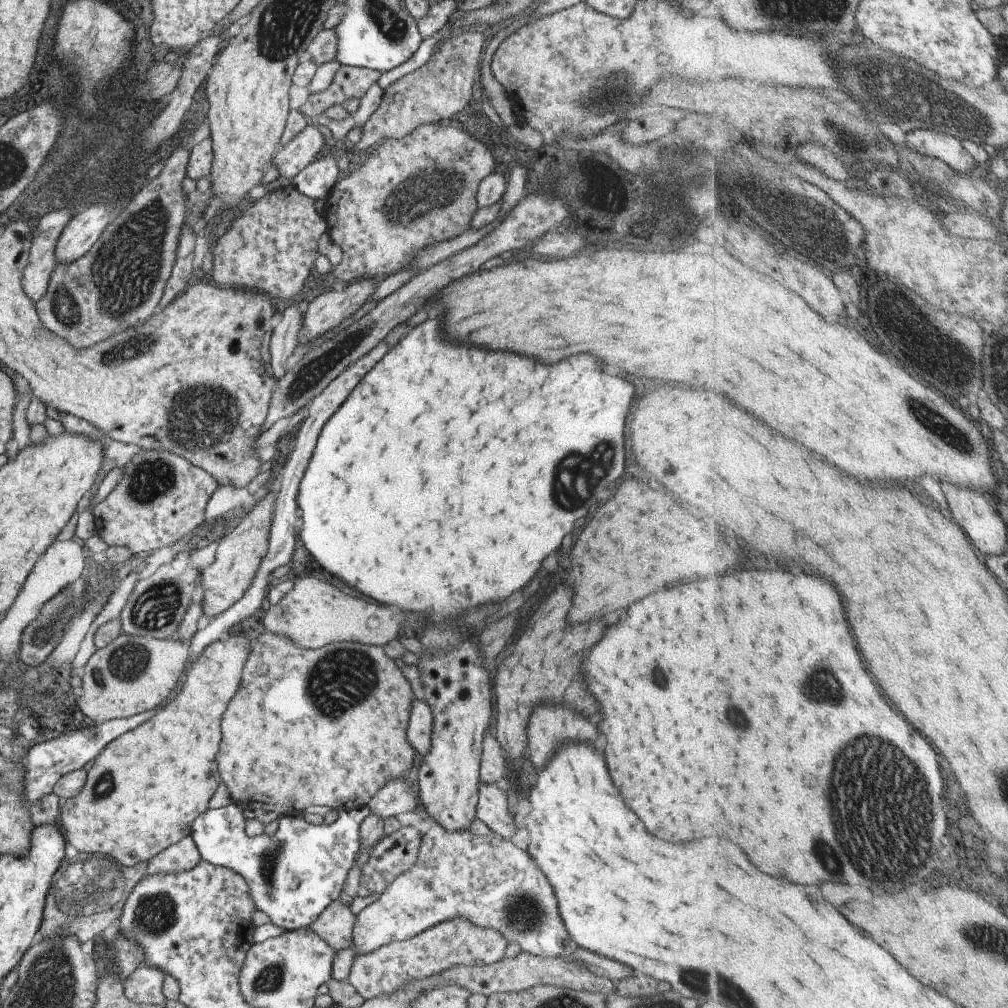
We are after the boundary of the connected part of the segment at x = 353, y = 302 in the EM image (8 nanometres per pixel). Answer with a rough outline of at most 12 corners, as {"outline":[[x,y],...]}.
{"outline":[[373,279],[347,283],[309,301],[301,343],[335,328],[371,296]]}

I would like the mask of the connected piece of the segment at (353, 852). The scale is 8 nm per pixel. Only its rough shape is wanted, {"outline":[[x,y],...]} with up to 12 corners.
{"outline":[[230,802],[196,816],[201,860],[238,872],[275,926],[338,900],[369,807],[281,814],[250,837]]}

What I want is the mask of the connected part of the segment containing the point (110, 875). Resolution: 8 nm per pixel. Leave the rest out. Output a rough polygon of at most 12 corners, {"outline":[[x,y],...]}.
{"outline":[[71,852],[36,939],[82,944],[119,918],[147,861]]}

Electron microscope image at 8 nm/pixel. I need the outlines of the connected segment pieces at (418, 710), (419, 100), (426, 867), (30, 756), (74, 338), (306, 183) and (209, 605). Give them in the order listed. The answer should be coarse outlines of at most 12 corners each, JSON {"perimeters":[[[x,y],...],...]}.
{"perimeters":[[[412,701],[405,736],[416,752],[430,749],[432,714]],[[450,36],[383,91],[359,150],[463,110],[488,36]],[[437,823],[413,866],[354,916],[355,956],[451,918],[618,985],[576,946],[527,851]],[[157,709],[103,721],[27,750],[24,800],[51,793]],[[190,151],[54,267],[43,326],[88,349],[149,318],[176,259]],[[320,154],[292,178],[311,200],[338,180],[336,160]],[[272,487],[217,539],[202,622],[237,602],[268,551]]]}

